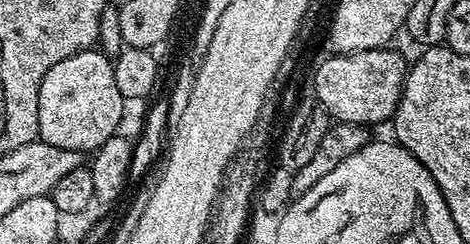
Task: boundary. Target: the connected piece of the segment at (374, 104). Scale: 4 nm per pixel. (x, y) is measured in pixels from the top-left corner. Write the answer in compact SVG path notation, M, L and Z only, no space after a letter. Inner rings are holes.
M394 47L369 49L323 65L318 75L318 92L326 105L338 113L336 122L375 127L381 121L389 122L398 110L407 72L408 61Z

